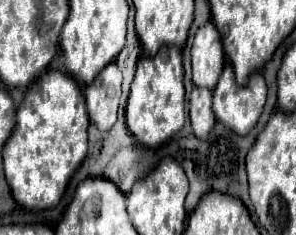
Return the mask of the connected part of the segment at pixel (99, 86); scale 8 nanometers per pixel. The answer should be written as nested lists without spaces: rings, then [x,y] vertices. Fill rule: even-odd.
[[[109,63],[85,89],[87,113],[91,123],[101,131],[109,131],[117,121],[117,107],[121,99],[121,71],[115,63]]]

